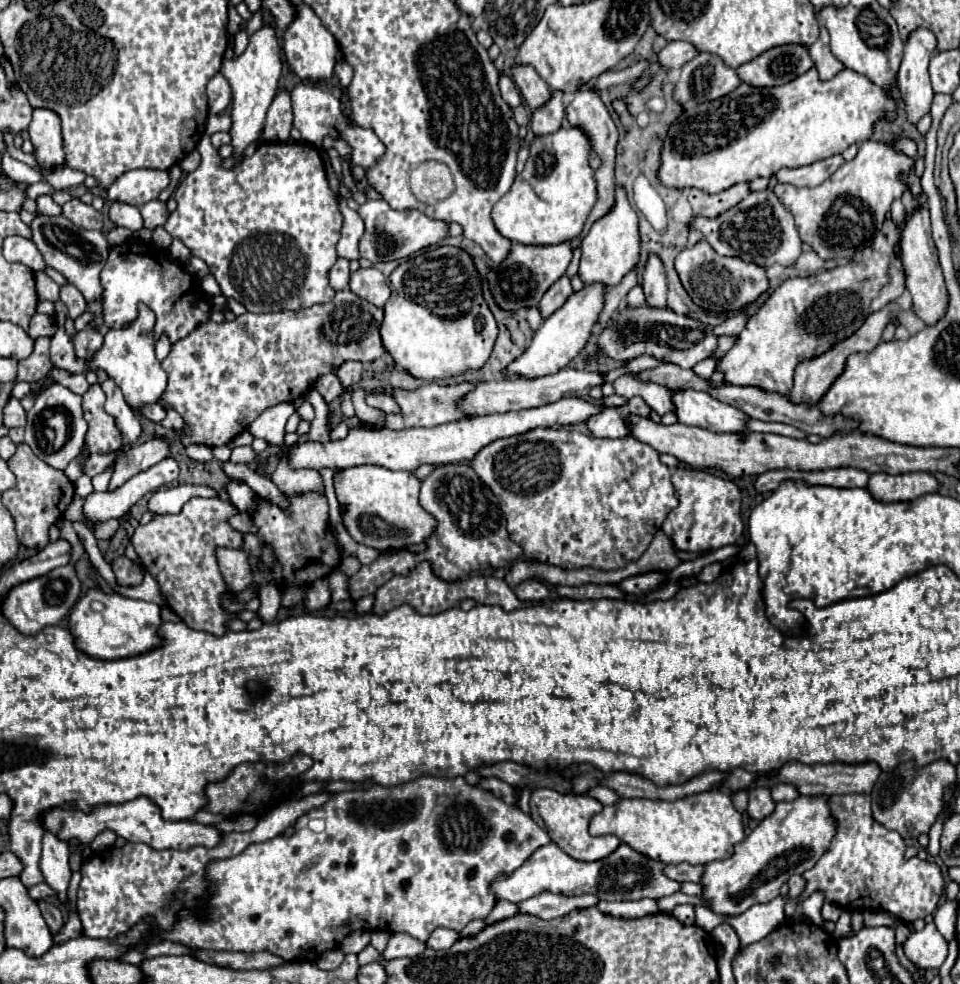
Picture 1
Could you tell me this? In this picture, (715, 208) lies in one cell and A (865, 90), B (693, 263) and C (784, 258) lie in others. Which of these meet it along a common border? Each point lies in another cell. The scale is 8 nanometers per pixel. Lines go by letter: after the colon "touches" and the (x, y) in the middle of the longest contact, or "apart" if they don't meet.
A: touches (716, 192)
B: apart
C: touches (724, 212)

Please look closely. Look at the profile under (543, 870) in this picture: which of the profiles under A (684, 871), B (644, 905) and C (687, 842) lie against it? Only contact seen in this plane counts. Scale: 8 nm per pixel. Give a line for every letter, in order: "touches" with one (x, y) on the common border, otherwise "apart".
A: touches (669, 878)
B: touches (629, 899)
C: touches (643, 854)

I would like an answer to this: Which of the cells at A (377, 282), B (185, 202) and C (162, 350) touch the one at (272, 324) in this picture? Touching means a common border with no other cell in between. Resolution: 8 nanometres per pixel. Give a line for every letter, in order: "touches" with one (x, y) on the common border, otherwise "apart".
A: touches (364, 298)
B: touches (290, 309)
C: touches (168, 353)

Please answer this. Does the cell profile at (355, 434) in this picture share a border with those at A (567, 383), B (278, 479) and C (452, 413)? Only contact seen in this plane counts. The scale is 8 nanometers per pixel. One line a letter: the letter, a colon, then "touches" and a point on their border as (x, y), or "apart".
A: touches (527, 408)
B: touches (300, 468)
C: touches (423, 426)

